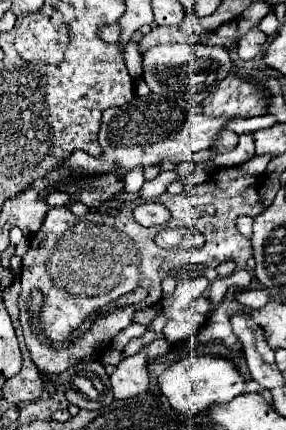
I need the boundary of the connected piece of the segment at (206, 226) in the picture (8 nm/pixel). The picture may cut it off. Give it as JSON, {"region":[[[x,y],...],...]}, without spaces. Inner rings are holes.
{"region":[[[220,168],[216,172],[210,174],[210,178],[204,184],[196,184],[196,186],[187,185],[182,194],[162,194],[158,198],[154,198],[154,202],[160,202],[162,206],[166,206],[174,218],[174,222],[170,222],[170,228],[176,226],[188,226],[188,228],[196,228],[206,236],[206,244],[200,250],[206,250],[206,254],[202,254],[202,258],[206,258],[206,268],[216,268],[218,264],[226,262],[226,260],[234,260],[238,267],[246,267],[247,261],[252,257],[251,240],[240,236],[240,232],[236,230],[236,220],[240,216],[250,216],[256,218],[258,214],[262,214],[266,210],[266,206],[260,202],[258,196],[258,188],[264,182],[262,174],[248,174],[240,168]],[[212,204],[216,208],[216,212],[212,216],[206,216],[206,222],[202,222],[202,208]],[[214,242],[218,242],[218,249],[214,249]]]}

